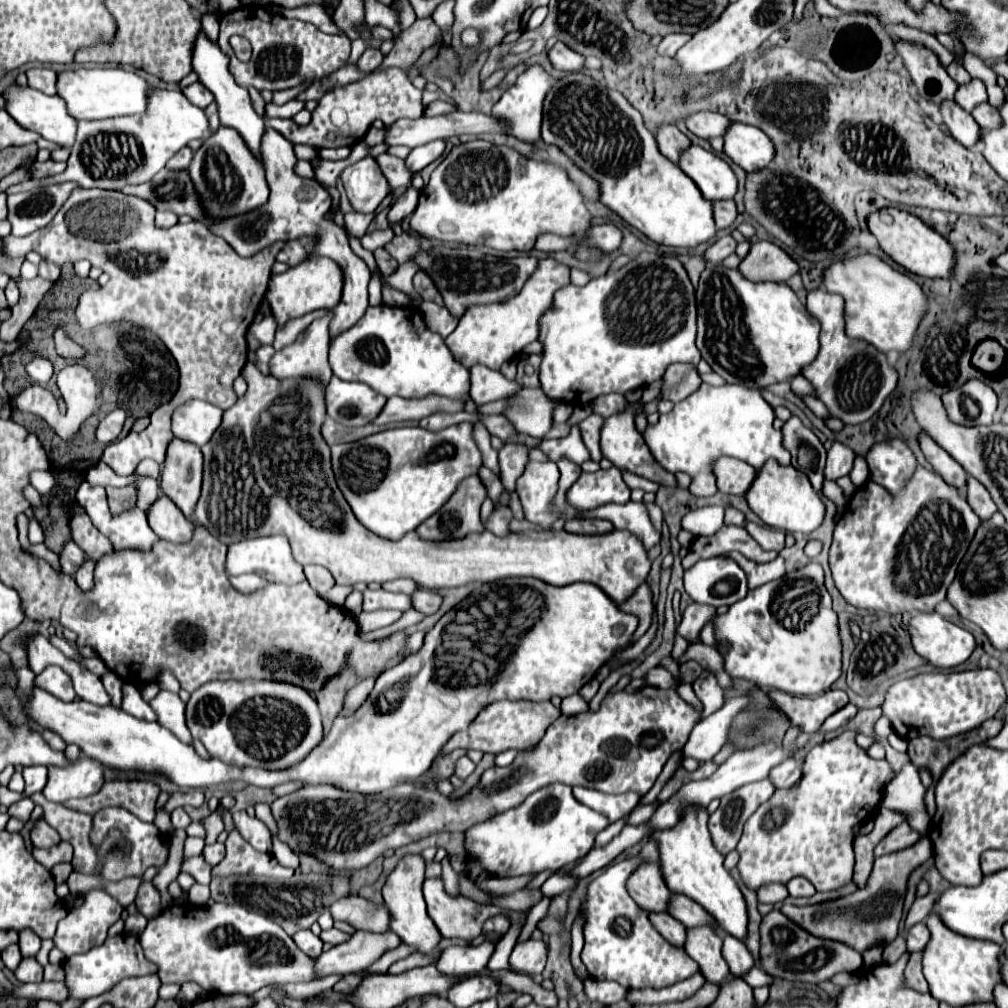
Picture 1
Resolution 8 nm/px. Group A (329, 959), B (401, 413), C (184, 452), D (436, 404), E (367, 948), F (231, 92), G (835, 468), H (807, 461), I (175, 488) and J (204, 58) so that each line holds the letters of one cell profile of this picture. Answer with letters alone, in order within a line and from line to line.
A E
B D
C I
F J
G
H

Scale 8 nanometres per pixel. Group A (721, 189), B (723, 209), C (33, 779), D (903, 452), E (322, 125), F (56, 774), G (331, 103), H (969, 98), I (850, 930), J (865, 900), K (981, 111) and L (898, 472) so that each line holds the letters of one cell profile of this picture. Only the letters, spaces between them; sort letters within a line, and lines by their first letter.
A
B
C
D L
E G
F
H
I J
K

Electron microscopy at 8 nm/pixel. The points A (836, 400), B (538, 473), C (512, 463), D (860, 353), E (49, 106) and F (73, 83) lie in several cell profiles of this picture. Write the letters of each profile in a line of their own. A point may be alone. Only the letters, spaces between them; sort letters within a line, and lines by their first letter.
A D
B
C
E
F

